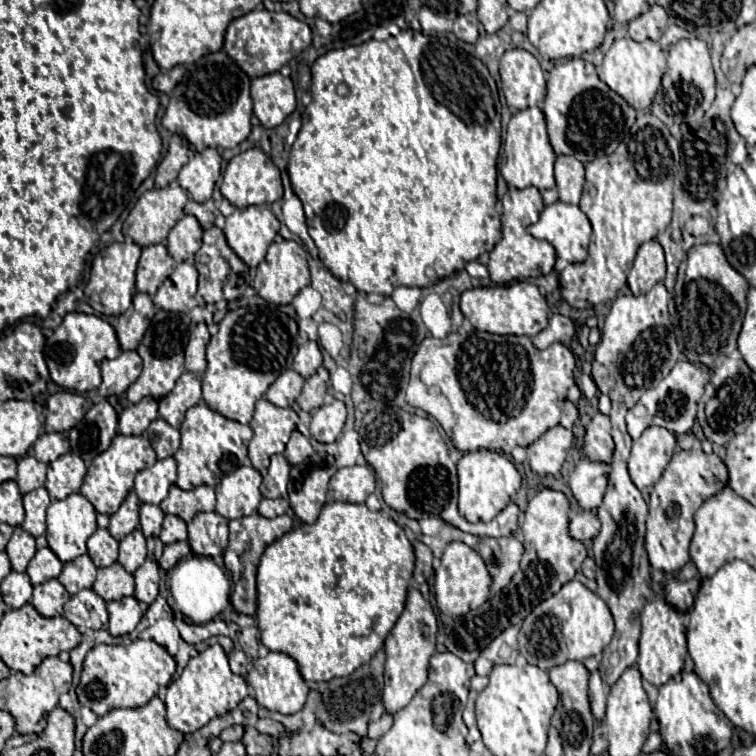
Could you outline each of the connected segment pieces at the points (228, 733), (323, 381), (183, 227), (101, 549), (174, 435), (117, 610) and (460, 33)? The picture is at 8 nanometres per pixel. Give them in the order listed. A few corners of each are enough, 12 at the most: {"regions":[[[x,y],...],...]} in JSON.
{"regions":[[[231,726],[219,734],[223,742],[239,742],[243,726]],[[321,366],[305,380],[297,398],[301,410],[325,402],[329,372]],[[191,214],[167,236],[175,262],[191,260],[201,248],[203,228]],[[97,528],[87,540],[97,568],[117,562],[119,542]],[[163,418],[151,422],[147,436],[157,458],[179,450],[179,430]],[[135,596],[109,602],[109,632],[125,636],[143,616]],[[459,16],[453,34],[463,42],[475,42],[479,32],[473,22]]]}

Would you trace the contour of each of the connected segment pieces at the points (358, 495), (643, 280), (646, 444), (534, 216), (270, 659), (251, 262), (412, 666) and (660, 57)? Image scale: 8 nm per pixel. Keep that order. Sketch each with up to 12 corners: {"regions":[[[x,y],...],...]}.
{"regions":[[[367,466],[341,468],[329,482],[333,500],[365,502],[375,490]],[[657,240],[641,244],[627,278],[635,296],[665,278]],[[659,426],[633,442],[629,476],[641,492],[661,478],[675,436]],[[533,186],[503,196],[495,284],[549,274],[555,248],[527,228],[545,208]],[[291,656],[253,660],[259,706],[299,712],[309,686]],[[267,206],[227,216],[223,232],[233,252],[257,268],[279,232]],[[419,590],[385,638],[383,706],[425,684],[437,618]],[[615,40],[601,80],[635,110],[651,110],[669,50]]]}

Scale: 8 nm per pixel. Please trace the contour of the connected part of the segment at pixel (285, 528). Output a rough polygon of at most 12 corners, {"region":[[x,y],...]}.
{"region":[[287,514],[229,522],[223,552],[231,604],[257,614],[257,566],[269,544],[291,530]]}

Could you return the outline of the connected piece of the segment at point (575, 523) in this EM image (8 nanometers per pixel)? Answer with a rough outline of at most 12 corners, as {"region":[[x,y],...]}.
{"region":[[591,512],[569,520],[569,536],[587,542],[601,524]]}

